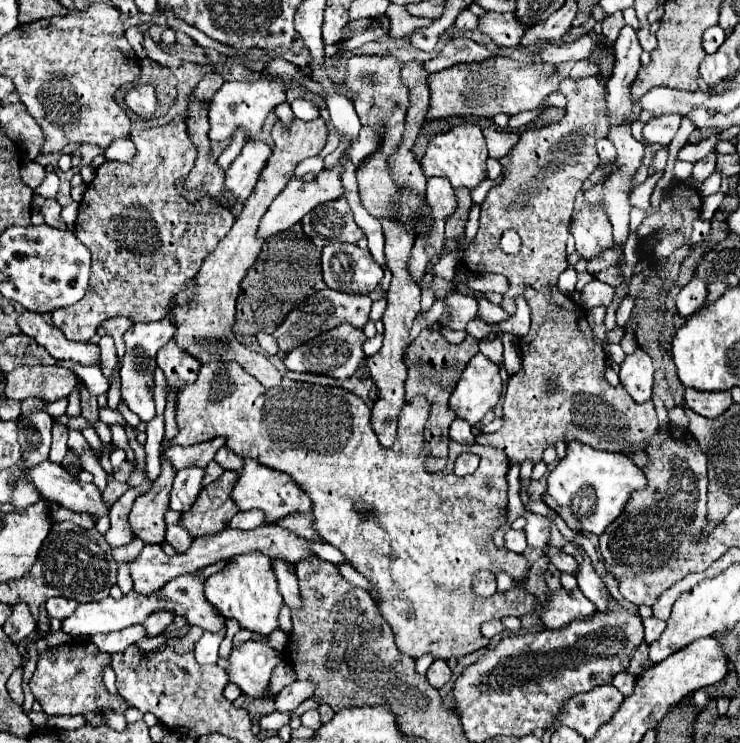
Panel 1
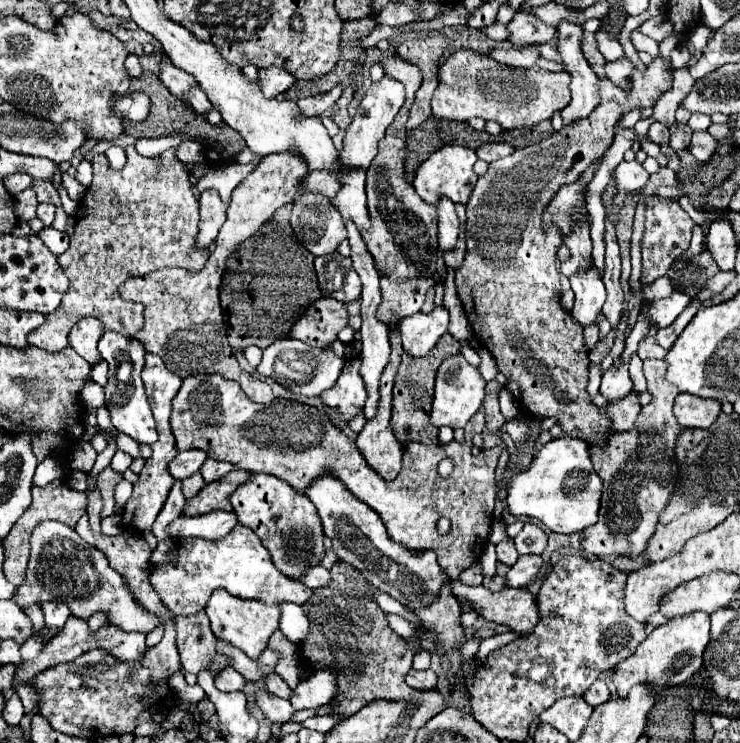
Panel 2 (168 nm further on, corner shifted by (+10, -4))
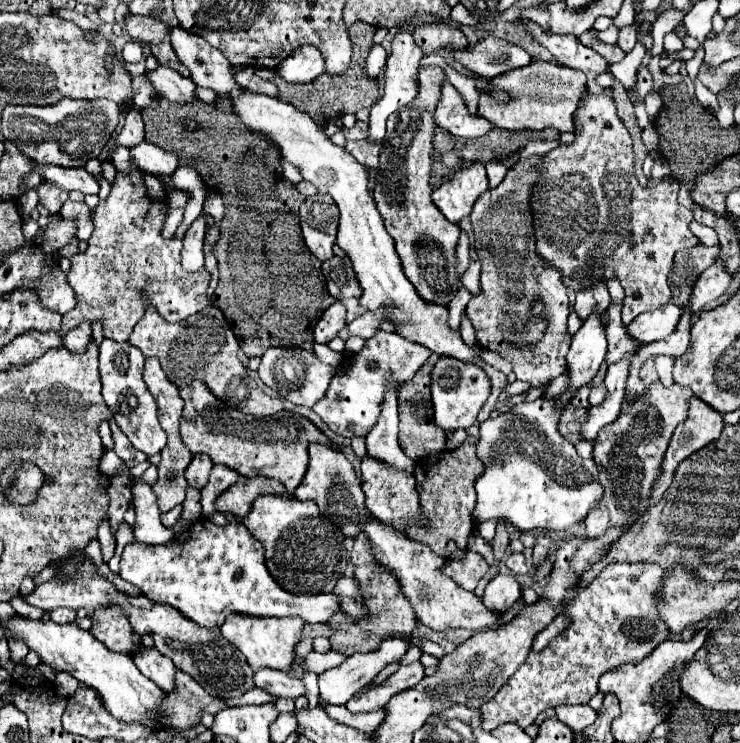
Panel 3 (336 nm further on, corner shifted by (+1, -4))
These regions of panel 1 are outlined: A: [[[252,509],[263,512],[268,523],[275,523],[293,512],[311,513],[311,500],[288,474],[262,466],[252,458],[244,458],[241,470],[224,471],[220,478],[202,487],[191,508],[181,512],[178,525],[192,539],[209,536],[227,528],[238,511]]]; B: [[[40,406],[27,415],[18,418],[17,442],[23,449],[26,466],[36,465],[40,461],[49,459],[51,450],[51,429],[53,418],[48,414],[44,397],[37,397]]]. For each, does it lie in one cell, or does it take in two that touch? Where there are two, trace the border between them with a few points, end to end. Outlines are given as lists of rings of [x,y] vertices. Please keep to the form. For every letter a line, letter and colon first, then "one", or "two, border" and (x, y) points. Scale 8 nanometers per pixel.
A: two, border (239, 471), (230, 494), (231, 499), (240, 510)
B: one

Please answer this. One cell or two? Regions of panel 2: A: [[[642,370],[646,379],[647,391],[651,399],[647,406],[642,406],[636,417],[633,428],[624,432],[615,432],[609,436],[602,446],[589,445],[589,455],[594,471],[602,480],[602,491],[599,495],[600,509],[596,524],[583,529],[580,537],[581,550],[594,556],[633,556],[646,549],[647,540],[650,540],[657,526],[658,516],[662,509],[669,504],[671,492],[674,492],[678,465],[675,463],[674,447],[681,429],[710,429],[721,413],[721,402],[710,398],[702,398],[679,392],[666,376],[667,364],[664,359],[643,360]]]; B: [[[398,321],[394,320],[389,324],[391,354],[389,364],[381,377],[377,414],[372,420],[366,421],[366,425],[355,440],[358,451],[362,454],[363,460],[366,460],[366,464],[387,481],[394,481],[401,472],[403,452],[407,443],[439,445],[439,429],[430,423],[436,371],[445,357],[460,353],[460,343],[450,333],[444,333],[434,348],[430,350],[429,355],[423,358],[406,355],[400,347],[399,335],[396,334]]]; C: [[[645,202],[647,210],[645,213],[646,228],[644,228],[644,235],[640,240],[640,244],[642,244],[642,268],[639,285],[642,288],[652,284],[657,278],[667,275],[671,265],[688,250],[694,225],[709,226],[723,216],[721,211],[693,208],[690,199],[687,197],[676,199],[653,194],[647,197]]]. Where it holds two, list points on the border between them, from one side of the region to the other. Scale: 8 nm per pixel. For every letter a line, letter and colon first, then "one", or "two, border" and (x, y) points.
A: two, border (679, 392), (673, 401), (672, 413), (680, 429)
B: two, border (403, 353), (400, 356), (392, 385), (389, 423), (397, 441), (404, 445)
C: two, border (679, 199), (679, 205), (695, 224)

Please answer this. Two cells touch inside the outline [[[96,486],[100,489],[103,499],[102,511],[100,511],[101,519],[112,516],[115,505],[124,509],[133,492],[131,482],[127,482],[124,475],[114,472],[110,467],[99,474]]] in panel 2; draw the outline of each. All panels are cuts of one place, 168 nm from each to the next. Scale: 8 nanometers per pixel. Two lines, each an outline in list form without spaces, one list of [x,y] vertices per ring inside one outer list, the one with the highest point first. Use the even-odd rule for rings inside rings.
[[[107,467],[99,474],[97,480],[97,488],[100,489],[100,493],[103,499],[102,511],[100,511],[100,518],[106,518],[114,514],[115,508],[115,487],[118,483],[124,479],[124,475],[114,472],[112,468]]]
[[[122,479],[115,487],[114,500],[115,505],[120,506],[120,508],[125,508],[126,502],[130,499],[133,492],[133,485],[131,482],[127,482],[125,479]]]

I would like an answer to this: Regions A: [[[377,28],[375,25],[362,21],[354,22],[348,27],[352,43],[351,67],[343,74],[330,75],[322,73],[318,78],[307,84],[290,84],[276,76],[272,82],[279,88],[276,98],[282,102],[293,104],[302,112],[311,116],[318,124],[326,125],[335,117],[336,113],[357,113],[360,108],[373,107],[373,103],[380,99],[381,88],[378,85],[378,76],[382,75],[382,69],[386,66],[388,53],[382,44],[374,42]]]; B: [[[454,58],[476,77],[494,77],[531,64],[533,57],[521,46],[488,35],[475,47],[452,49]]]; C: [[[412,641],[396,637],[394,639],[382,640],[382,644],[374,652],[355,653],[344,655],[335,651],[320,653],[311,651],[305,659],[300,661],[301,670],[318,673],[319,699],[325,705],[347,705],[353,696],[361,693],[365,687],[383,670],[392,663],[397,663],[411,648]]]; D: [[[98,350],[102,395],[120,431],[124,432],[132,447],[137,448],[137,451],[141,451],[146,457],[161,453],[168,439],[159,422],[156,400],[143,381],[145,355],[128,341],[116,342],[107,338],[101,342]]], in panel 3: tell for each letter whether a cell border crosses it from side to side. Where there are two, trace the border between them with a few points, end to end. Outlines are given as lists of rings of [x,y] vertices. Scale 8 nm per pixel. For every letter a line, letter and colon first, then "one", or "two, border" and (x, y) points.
A: two, border (376, 44), (368, 51), (365, 63), (368, 74), (377, 79)
B: one
C: two, border (347, 656), (339, 665), (334, 665), (318, 673)
D: one

